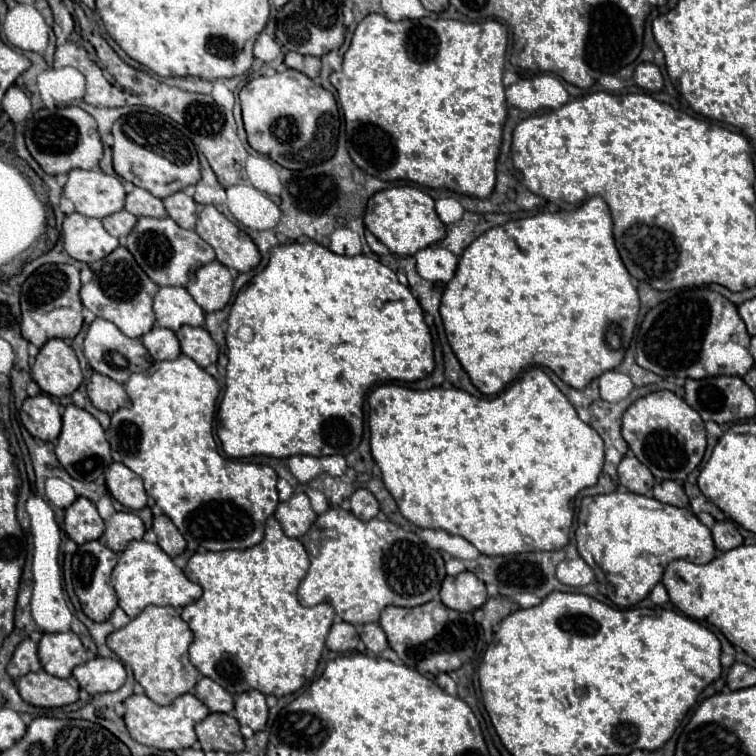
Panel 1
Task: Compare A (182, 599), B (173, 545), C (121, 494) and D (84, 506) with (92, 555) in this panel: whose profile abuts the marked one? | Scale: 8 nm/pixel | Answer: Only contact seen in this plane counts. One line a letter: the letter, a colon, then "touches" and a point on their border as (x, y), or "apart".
A: touches (111, 583)
B: apart
C: apart
D: touches (89, 541)

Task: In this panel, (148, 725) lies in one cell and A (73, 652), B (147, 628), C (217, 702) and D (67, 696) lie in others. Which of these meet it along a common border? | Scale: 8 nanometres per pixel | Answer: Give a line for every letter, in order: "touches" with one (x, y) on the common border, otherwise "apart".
A: apart
B: touches (165, 704)
C: touches (200, 701)
D: apart

